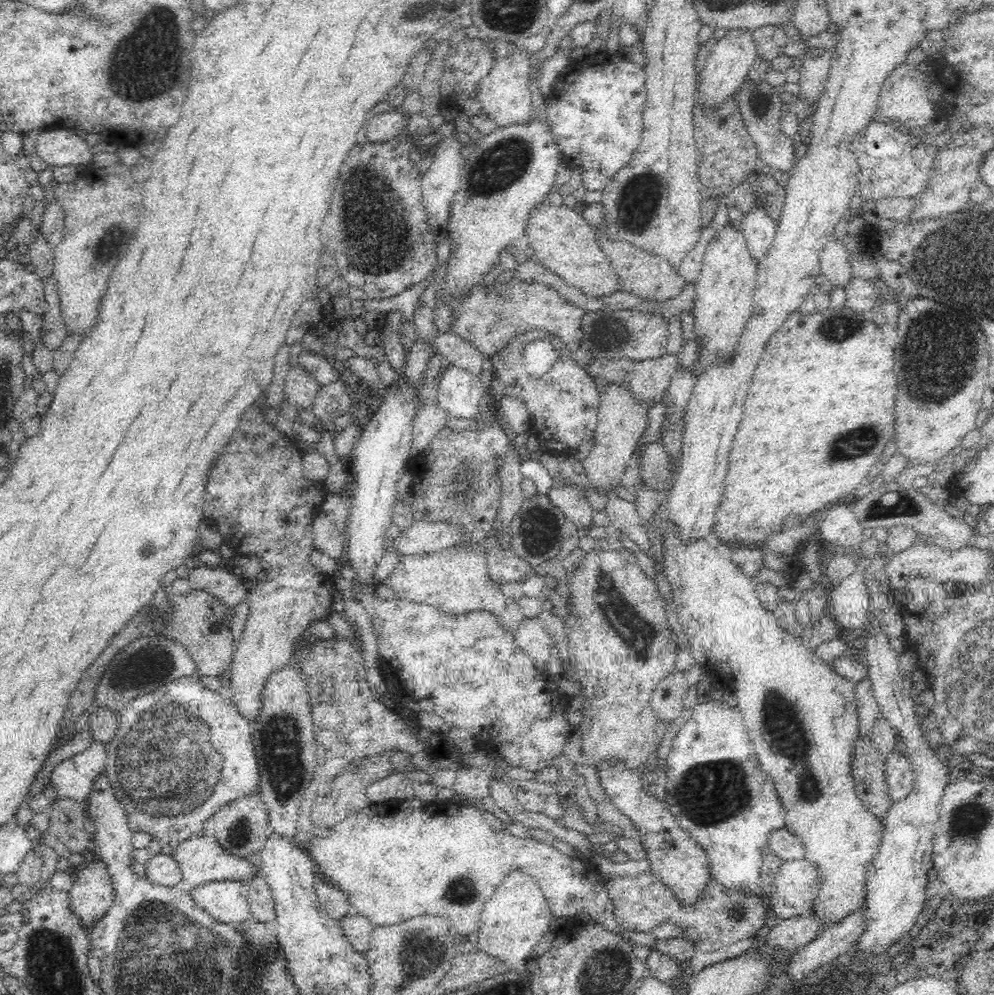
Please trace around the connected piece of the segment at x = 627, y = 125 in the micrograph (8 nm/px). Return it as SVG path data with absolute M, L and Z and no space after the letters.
M591 51L587 56L570 62L546 96L545 110L566 164L572 168L601 170L611 175L625 167L634 156L644 133L643 116L647 101L645 86L645 70L638 64L632 64L630 57L628 60L608 52L598 54Z

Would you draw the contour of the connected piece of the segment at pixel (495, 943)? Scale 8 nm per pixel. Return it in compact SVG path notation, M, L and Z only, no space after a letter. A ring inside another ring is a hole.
M522 869L508 873L508 876L496 887L494 894L483 906L480 932L478 932L479 952L498 957L504 964L508 964L508 971L521 974L526 963L532 958L536 944L543 934L551 931L554 915L542 890L526 876Z

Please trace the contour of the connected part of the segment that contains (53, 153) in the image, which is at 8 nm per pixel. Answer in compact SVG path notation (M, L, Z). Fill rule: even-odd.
M47 129L38 135L36 154L53 166L87 166L93 158L86 139L68 129Z

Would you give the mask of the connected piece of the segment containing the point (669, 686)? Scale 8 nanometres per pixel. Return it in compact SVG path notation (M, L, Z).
M679 670L672 672L656 685L652 703L658 714L658 720L671 722L682 714L690 686L686 679L686 671Z

